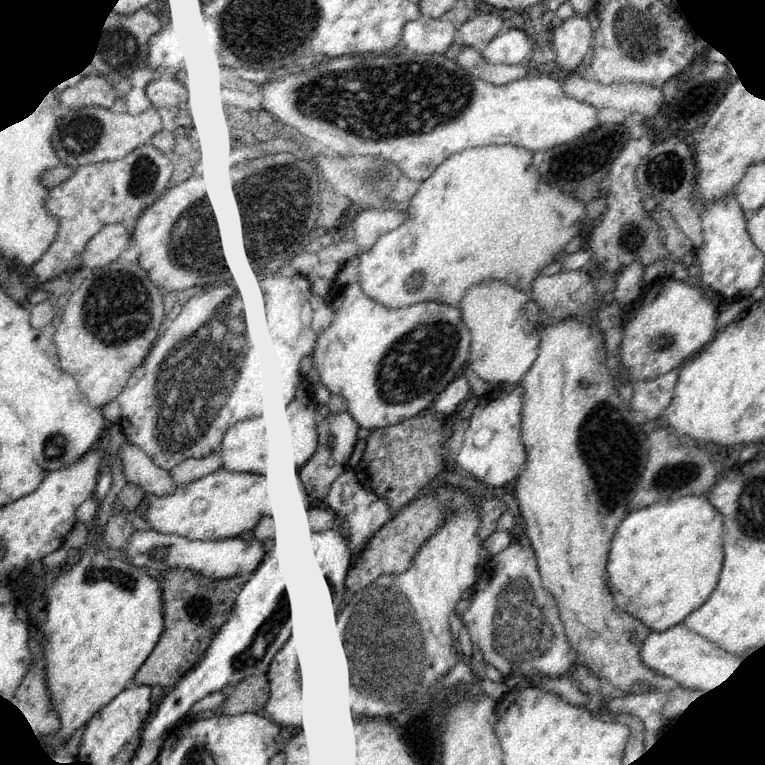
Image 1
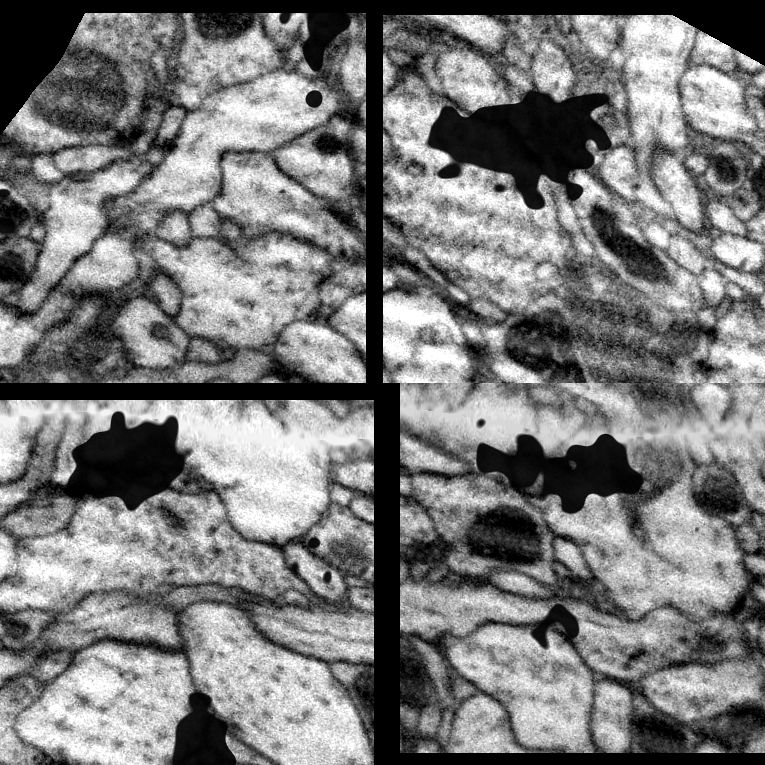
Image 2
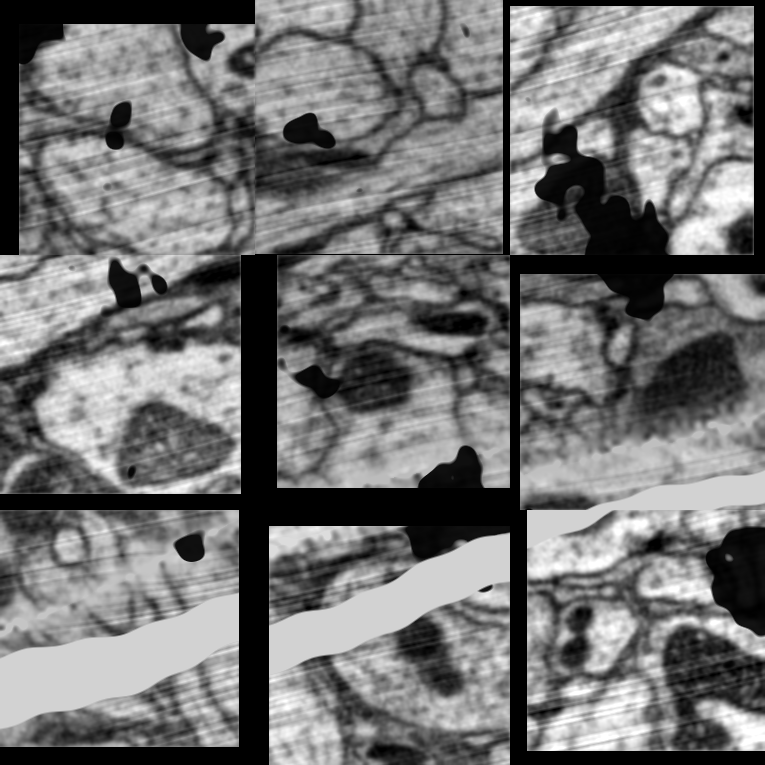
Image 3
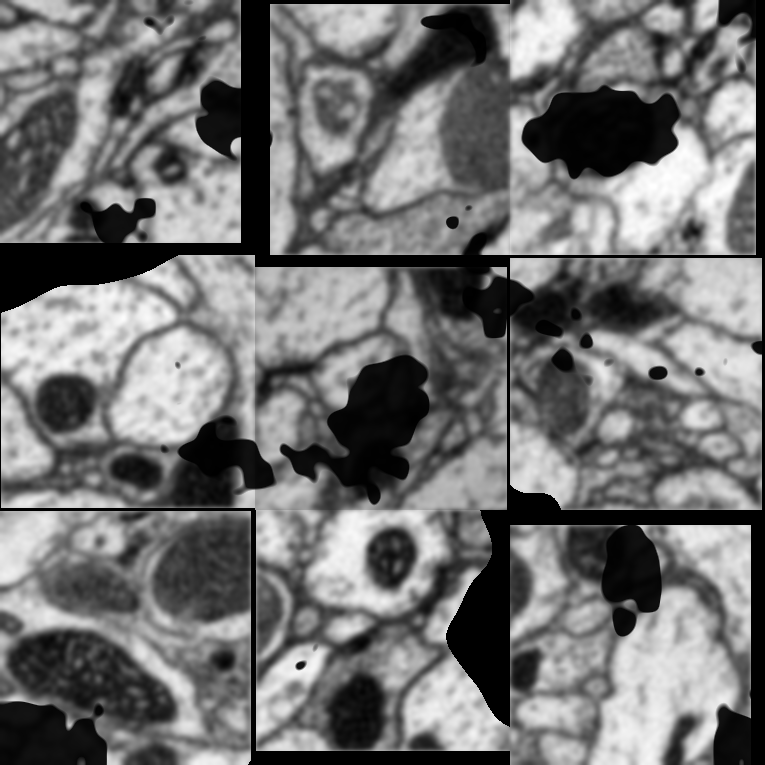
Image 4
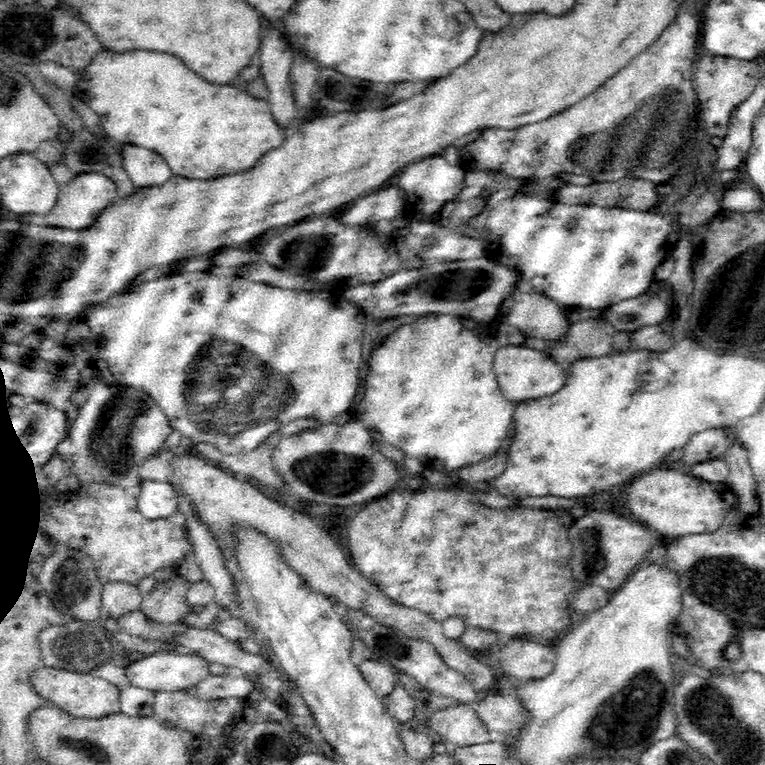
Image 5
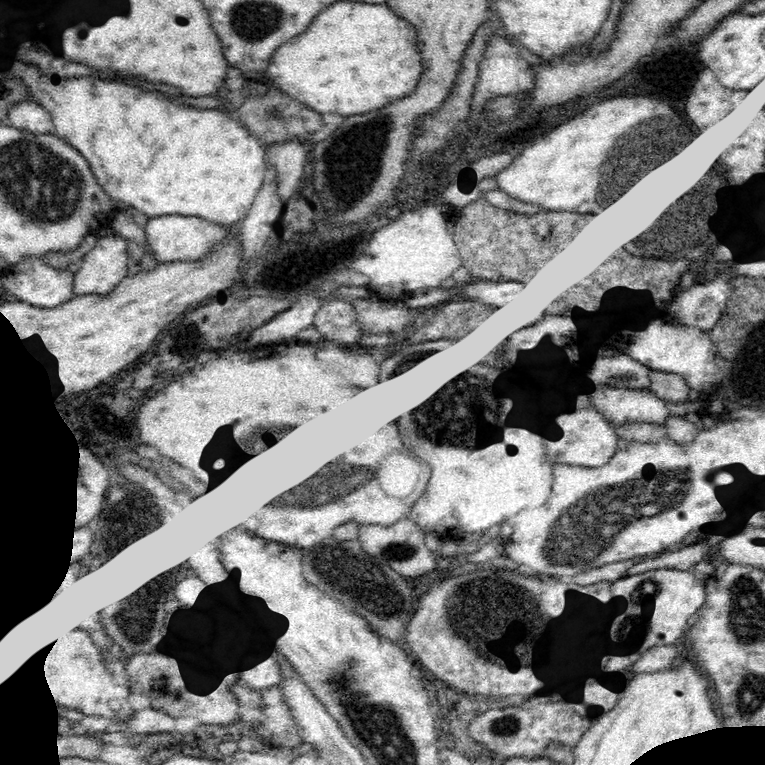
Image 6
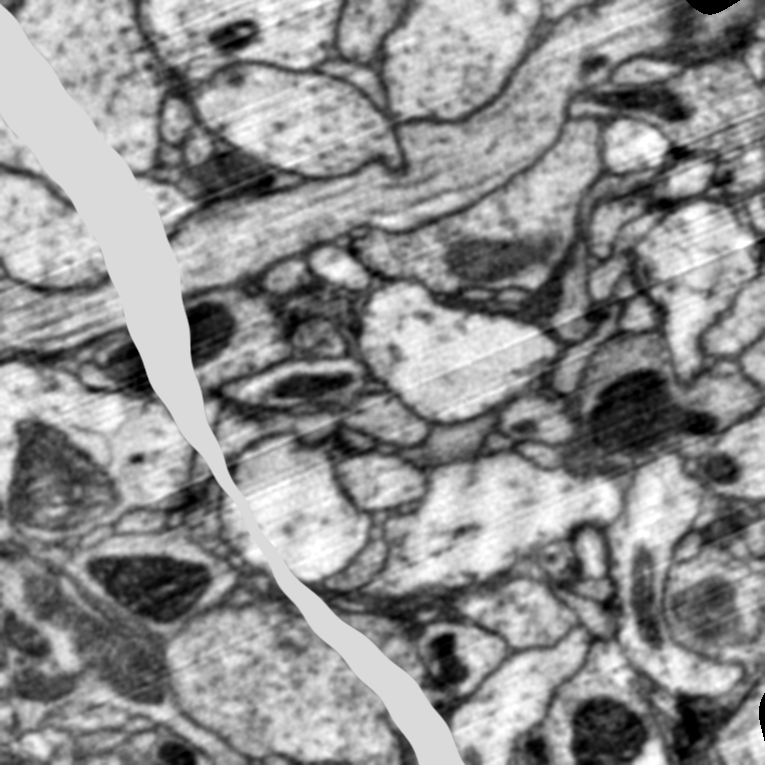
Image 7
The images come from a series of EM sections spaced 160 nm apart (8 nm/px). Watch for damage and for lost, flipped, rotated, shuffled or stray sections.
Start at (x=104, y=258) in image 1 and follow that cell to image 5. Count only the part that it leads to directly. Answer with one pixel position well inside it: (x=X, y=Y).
(x=522, y=659)

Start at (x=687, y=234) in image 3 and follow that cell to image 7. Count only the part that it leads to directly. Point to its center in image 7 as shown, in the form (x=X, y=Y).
(x=691, y=266)

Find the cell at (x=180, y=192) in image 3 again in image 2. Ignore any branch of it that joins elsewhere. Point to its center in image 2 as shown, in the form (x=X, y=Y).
(x=535, y=672)

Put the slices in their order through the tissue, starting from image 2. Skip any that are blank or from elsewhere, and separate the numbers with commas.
2, 7, 5, 3, 6, 4, 1

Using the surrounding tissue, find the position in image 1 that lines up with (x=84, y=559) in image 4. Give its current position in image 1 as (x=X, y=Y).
(x=387, y=199)

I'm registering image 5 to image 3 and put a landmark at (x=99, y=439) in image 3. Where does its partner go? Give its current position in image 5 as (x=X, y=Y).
(x=174, y=384)

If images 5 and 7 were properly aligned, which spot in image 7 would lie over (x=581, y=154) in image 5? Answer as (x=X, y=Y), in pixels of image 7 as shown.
(x=466, y=264)

